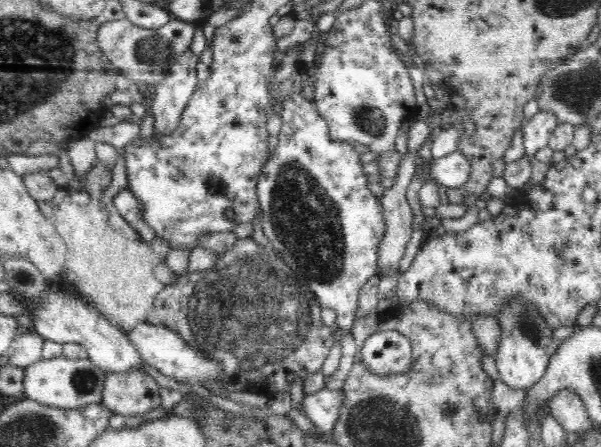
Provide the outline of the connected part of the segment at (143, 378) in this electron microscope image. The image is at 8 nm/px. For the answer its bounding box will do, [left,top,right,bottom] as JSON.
[102,369,161,416]

